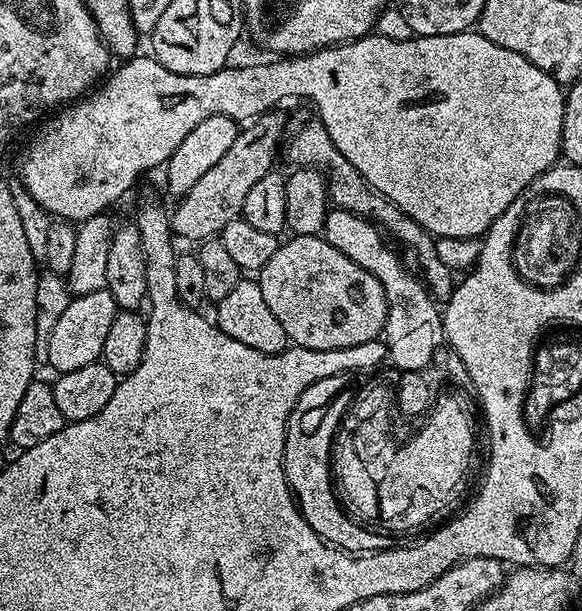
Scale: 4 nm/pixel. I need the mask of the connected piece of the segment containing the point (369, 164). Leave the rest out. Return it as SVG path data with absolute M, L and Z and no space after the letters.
M477 31L454 33L453 35L433 35L432 37L412 35L408 41L394 41L388 37L368 35L358 37L355 41L344 41L342 45L329 45L326 49L315 50L314 53L283 55L278 59L267 60L271 61L265 62L264 65L239 65L236 69L225 67L213 75L201 75L200 77L169 71L165 67L161 67L161 63L150 55L144 55L144 57L136 55L124 60L120 64L123 66L115 74L112 72L98 88L78 98L74 103L60 108L58 112L48 116L38 126L39 134L32 139L31 146L28 147L27 154L24 155L23 171L21 170L21 178L29 195L36 200L45 214L55 219L78 223L90 217L98 217L107 211L107 208L118 197L126 195L135 177L141 176L146 169L155 169L158 165L160 168L171 157L177 143L193 127L197 127L197 123L201 123L201 119L209 119L209 115L225 115L236 123L247 123L274 110L278 106L275 104L285 100L286 97L308 97L315 104L315 109L319 112L316 113L318 120L322 121L329 131L337 151L341 151L341 155L345 155L345 159L349 159L349 163L353 163L353 167L357 167L357 171L361 171L364 179L381 195L385 195L385 199L389 199L394 205L401 207L401 211L405 211L405 215L412 217L421 228L436 238L482 238L488 227L497 219L497 215L508 212L514 206L517 195L521 195L525 191L525 187L529 187L529 183L533 183L533 179L537 179L546 169L550 169L560 160L563 102L565 100L564 86L558 85L553 78L545 75L545 71L541 71L541 67L533 67L533 63L529 63L529 59L517 55L517 51L497 47L497 43L489 43L489 39L485 39Z

